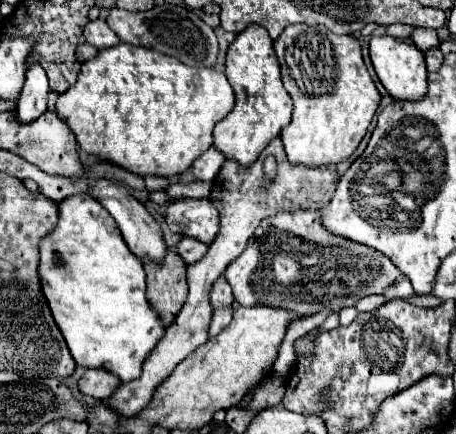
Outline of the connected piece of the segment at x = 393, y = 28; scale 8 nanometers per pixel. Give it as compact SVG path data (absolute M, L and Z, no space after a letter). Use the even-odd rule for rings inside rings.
M391 24L391 26L387 26L387 30L385 30L385 34L395 36L395 38L409 38L411 32L413 32L413 28L407 26L407 24Z

